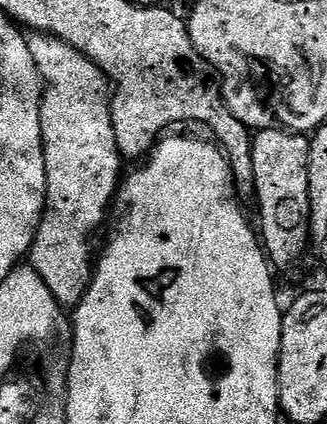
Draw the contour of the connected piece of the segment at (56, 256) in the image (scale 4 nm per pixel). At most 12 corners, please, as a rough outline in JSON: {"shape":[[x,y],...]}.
{"shape":[[59,38],[44,83],[46,210],[28,265],[59,306],[90,287],[90,237],[124,159],[112,86]]}

